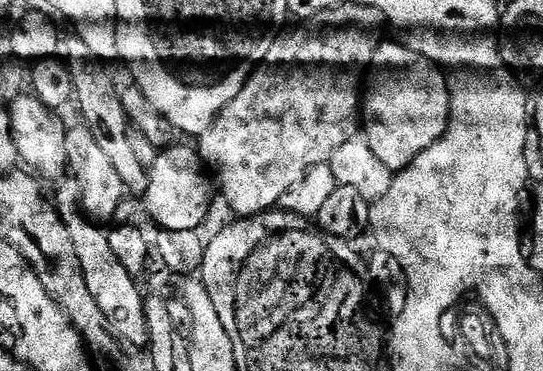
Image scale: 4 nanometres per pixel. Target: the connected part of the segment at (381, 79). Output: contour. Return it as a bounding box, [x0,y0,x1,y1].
[361,42,451,173]

